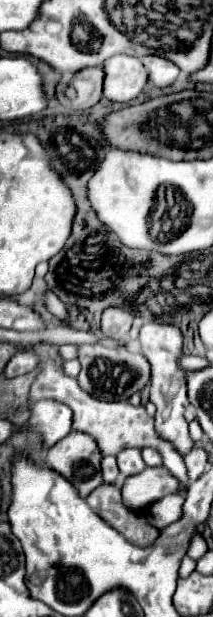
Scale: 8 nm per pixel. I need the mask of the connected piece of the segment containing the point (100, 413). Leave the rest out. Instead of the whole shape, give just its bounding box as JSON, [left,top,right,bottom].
[27,360,189,488]

